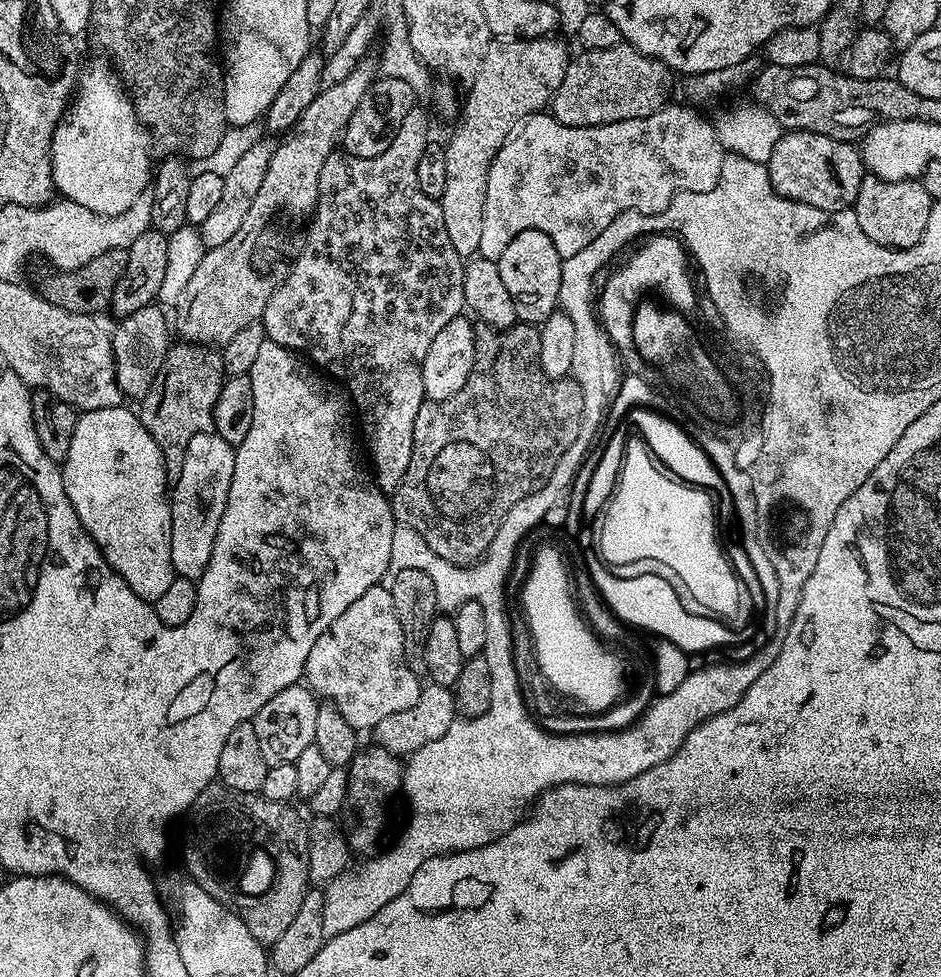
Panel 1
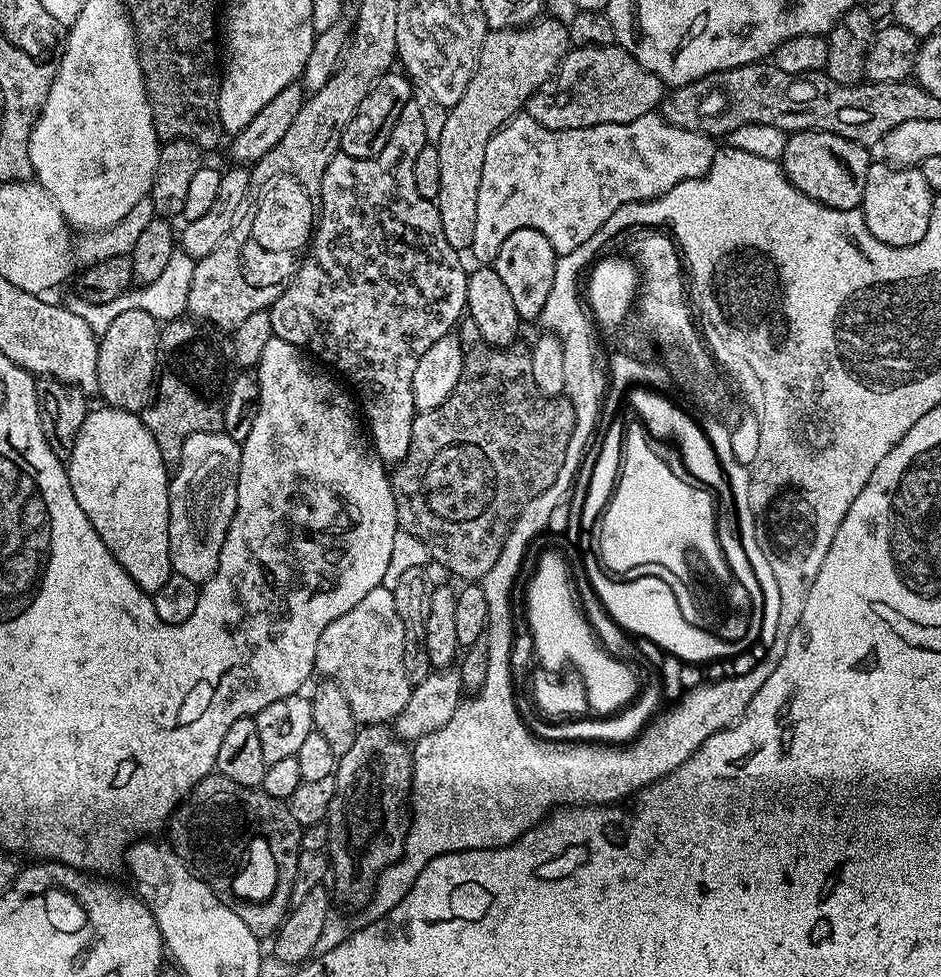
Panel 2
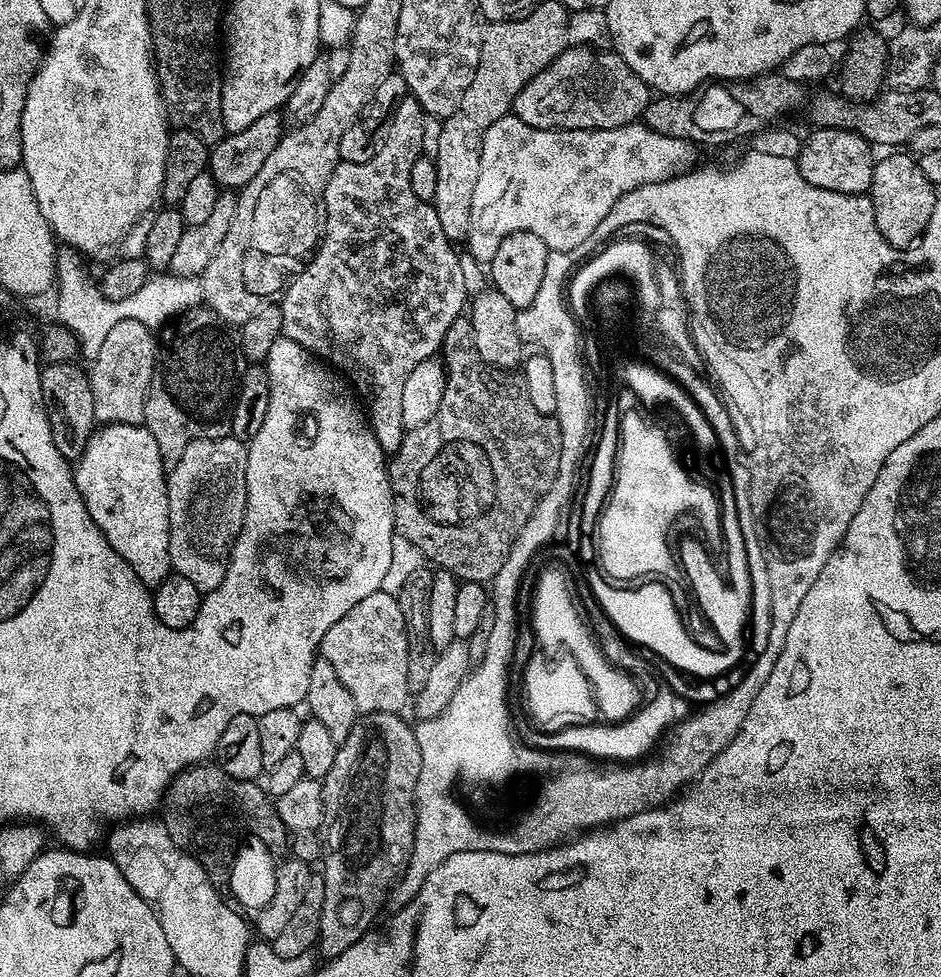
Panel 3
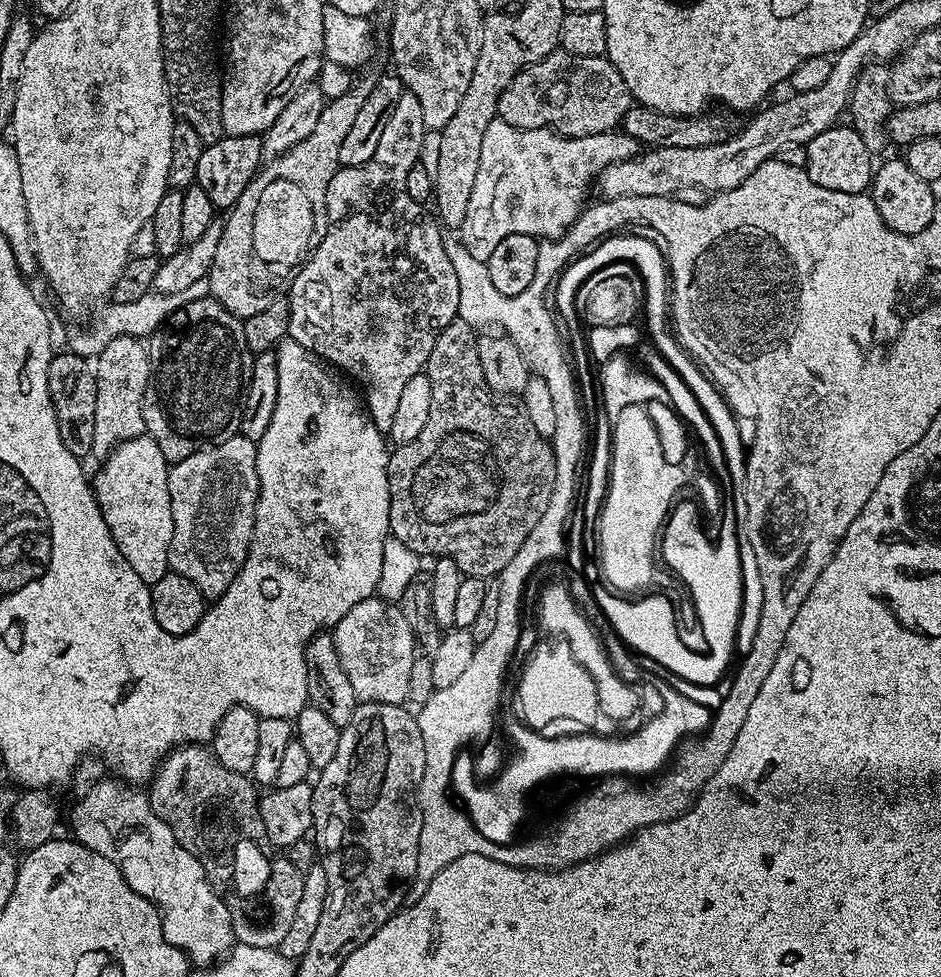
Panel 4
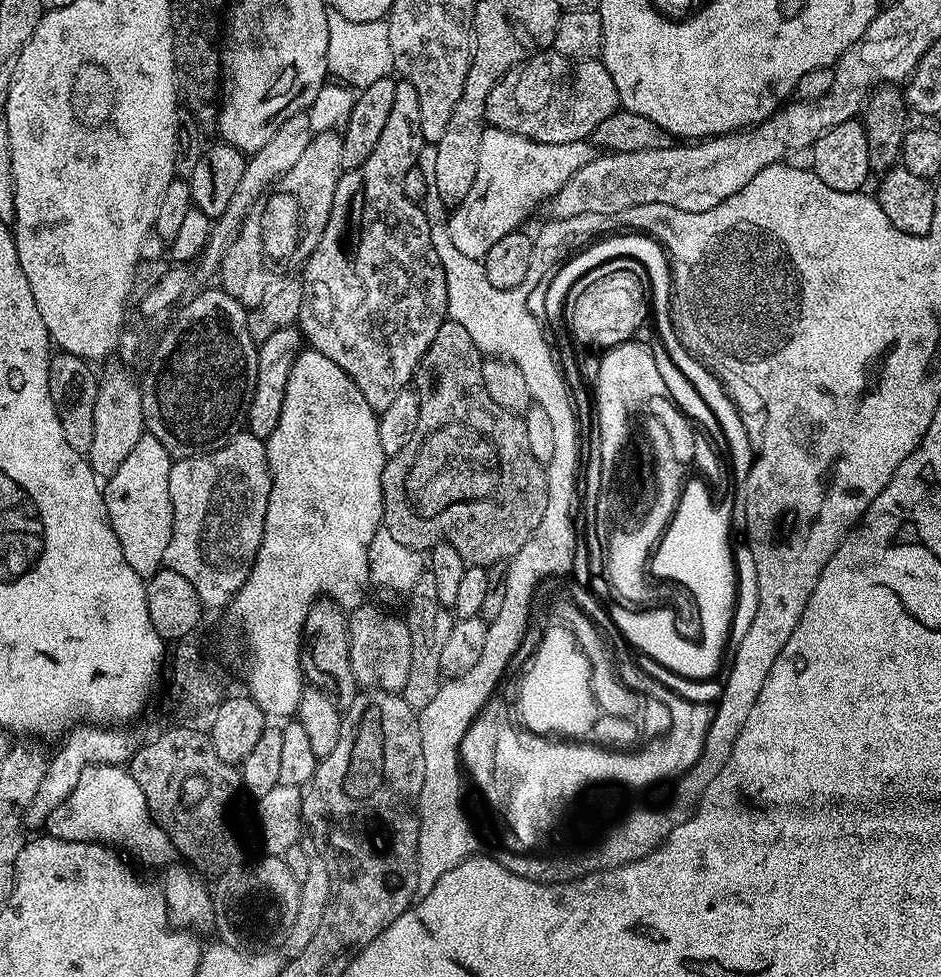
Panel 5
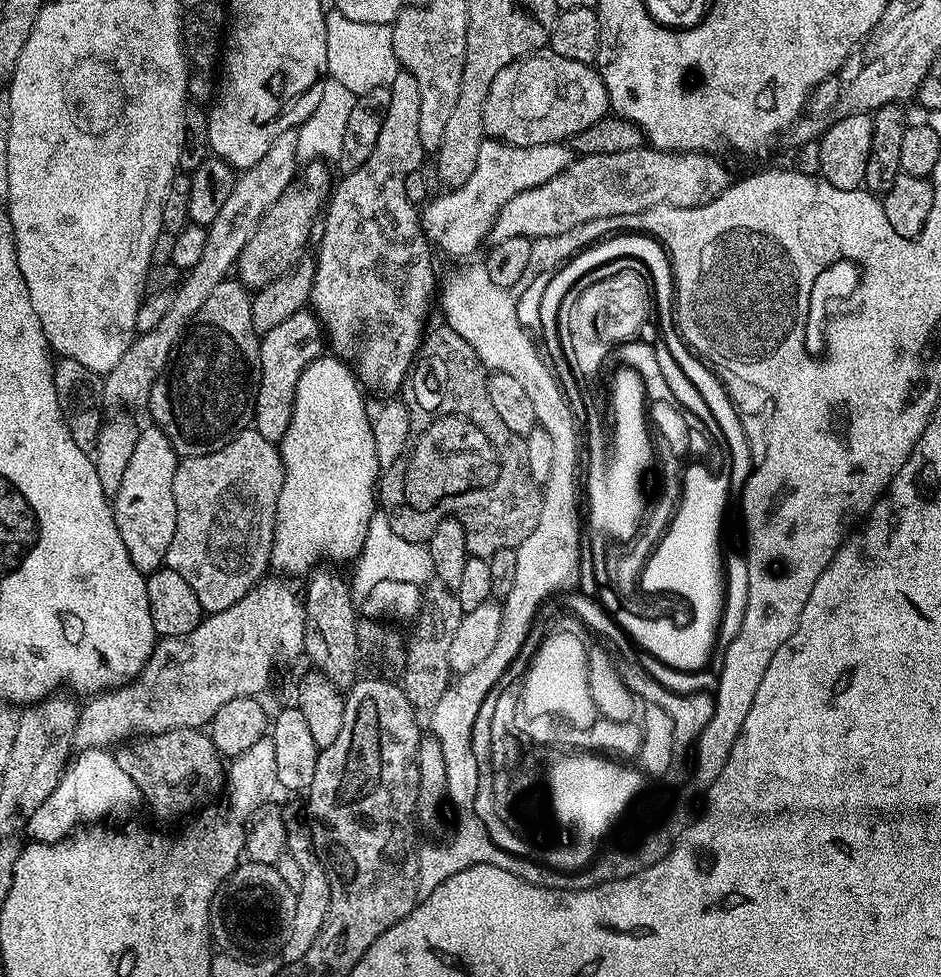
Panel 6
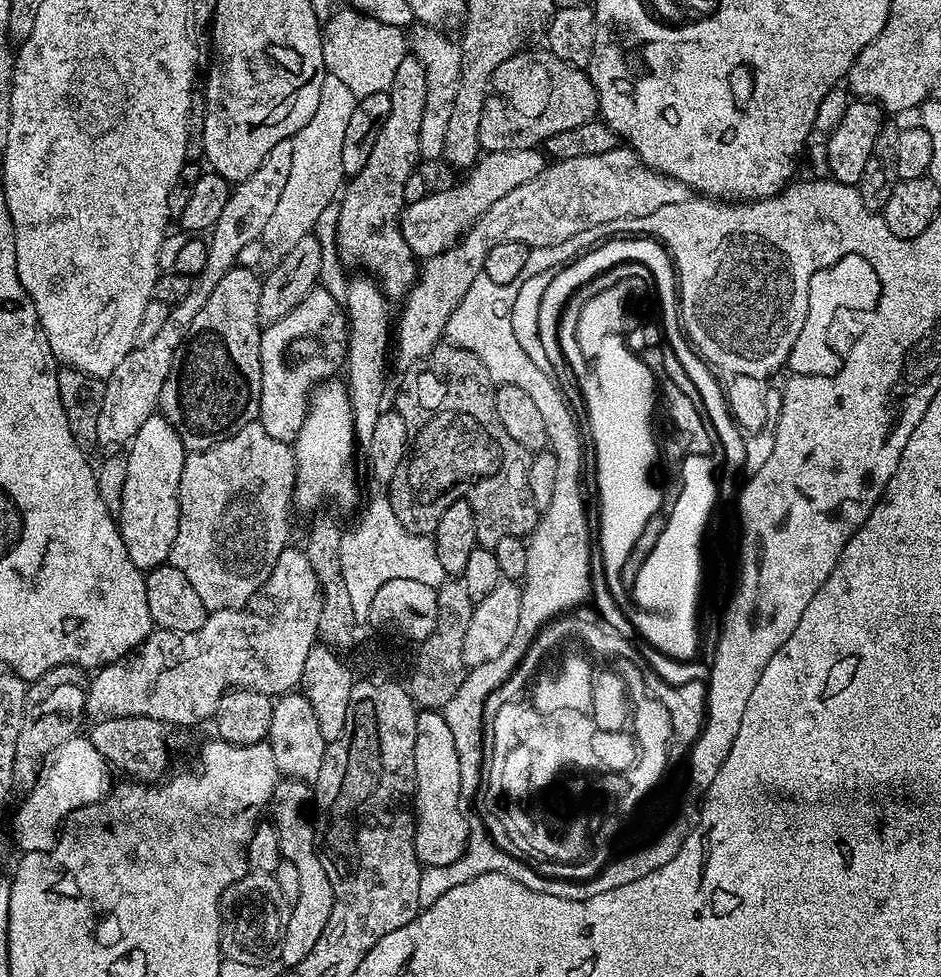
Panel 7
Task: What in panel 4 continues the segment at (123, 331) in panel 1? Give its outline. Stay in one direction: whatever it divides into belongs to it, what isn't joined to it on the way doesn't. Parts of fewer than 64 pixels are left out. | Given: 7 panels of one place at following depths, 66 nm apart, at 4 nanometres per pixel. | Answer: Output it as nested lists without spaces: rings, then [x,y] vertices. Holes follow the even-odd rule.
[[[114,336],[109,339],[106,350],[95,357],[94,371],[96,373],[96,401],[94,402],[94,446],[92,456],[103,458],[109,456],[116,447],[130,438],[145,435],[142,402],[146,394],[148,379],[152,376],[152,361],[150,352],[144,349],[145,341],[134,336]]]

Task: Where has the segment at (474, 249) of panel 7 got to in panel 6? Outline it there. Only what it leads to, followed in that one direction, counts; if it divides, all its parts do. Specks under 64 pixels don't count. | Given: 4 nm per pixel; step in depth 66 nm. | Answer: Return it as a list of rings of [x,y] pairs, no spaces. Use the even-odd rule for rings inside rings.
[[[645,146],[639,150],[626,150],[618,154],[581,156],[573,159],[562,174],[550,178],[550,182],[542,182],[542,186],[534,186],[510,198],[510,202],[502,206],[502,210],[492,221],[491,243],[506,242],[506,238],[515,236],[541,240],[547,236],[572,234],[586,222],[594,222],[594,218],[638,214],[642,210],[650,210],[659,204],[675,208],[697,208],[718,198],[728,188],[730,177],[720,160],[723,159],[707,152],[662,152],[659,148],[651,146]]]

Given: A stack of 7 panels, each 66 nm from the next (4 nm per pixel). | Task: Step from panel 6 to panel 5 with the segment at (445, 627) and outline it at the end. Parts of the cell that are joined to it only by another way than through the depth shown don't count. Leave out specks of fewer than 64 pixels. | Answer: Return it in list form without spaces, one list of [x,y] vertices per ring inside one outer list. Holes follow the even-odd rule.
[[[430,570],[420,575],[411,592],[407,593],[406,600],[408,600],[406,623],[410,630],[410,675],[406,678],[406,686],[402,695],[412,709],[419,710],[430,706],[434,694],[438,694],[440,689],[442,646],[446,638],[450,638],[454,612],[449,605],[443,604],[438,598],[438,590],[434,587],[434,574]]]

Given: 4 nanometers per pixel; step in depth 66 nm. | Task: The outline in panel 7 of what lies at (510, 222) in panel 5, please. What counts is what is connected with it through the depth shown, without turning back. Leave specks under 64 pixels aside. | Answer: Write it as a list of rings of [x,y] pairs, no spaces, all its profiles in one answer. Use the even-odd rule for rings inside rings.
[[[540,148],[510,150],[509,152],[484,152],[465,175],[469,176],[457,188],[444,188],[441,192],[429,191],[427,196],[423,196],[418,202],[405,207],[400,214],[402,238],[406,238],[410,250],[417,258],[427,258],[434,254],[442,254],[442,250],[446,250],[459,242],[461,236],[476,223],[476,220],[482,214],[486,214],[486,210],[490,210],[490,206],[494,206],[494,202],[498,202],[498,198],[506,198],[506,194],[510,194],[510,190],[518,190],[518,186],[522,186],[522,182],[530,182],[530,178],[534,178],[544,171],[545,167],[546,156]]]

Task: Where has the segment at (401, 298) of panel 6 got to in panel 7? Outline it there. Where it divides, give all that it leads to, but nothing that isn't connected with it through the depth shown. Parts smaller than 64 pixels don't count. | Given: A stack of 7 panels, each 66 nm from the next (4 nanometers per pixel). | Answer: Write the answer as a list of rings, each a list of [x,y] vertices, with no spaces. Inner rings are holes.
[[[408,54],[399,63],[398,70],[395,71],[392,87],[387,91],[390,98],[390,118],[386,118],[386,126],[382,126],[382,130],[378,133],[378,142],[374,142],[374,150],[370,150],[370,158],[366,158],[366,166],[362,166],[362,170],[358,170],[358,174],[347,181],[346,187],[343,189],[342,195],[338,200],[340,209],[336,212],[336,248],[340,251],[341,258],[348,264],[357,264],[360,267],[357,269],[363,270],[369,277],[375,278],[379,283],[381,292],[388,298],[393,298],[392,296],[397,296],[397,298],[407,296],[409,290],[416,284],[418,275],[418,258],[412,253],[410,246],[406,242],[406,238],[402,238],[402,234],[400,233],[400,214],[406,207],[404,202],[406,178],[410,178],[410,174],[417,171],[419,164],[416,163],[421,163],[422,160],[419,152],[419,131],[422,125],[422,114],[426,107],[426,92],[426,70],[423,69],[423,64],[419,61],[418,57]]]

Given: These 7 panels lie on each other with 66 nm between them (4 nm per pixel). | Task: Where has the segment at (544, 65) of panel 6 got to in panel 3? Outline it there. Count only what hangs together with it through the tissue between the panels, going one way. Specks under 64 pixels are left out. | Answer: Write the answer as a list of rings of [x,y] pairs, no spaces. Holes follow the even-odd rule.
[[[569,46],[562,54],[554,58],[549,68],[543,68],[537,76],[530,78],[526,86],[514,98],[512,112],[526,126],[535,128],[617,128],[637,123],[643,117],[646,106],[654,98],[652,89],[622,62],[622,58],[614,50],[597,50]]]

